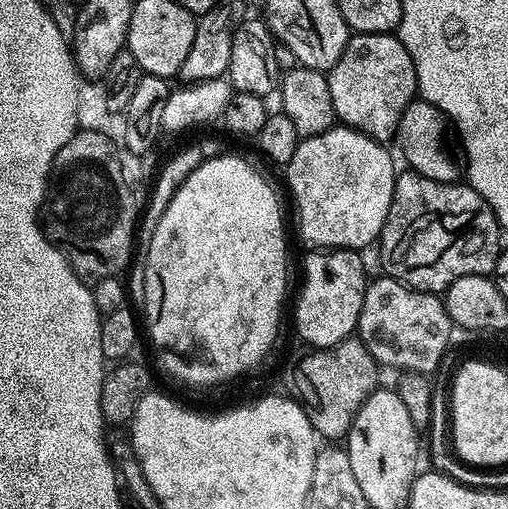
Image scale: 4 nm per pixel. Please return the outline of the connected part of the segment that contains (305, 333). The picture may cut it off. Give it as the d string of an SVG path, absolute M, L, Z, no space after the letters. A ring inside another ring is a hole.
M321 248L305 258L305 283L297 298L297 334L313 348L334 346L356 331L367 285L362 255L355 250Z

